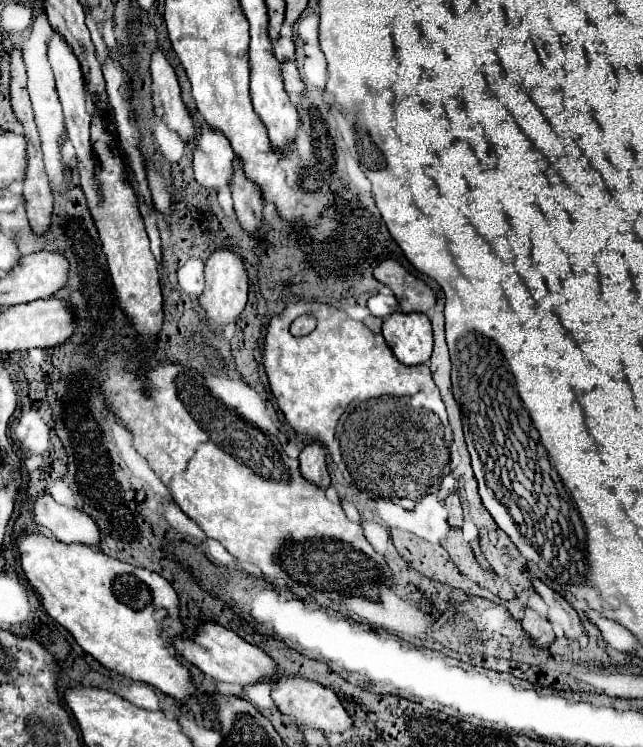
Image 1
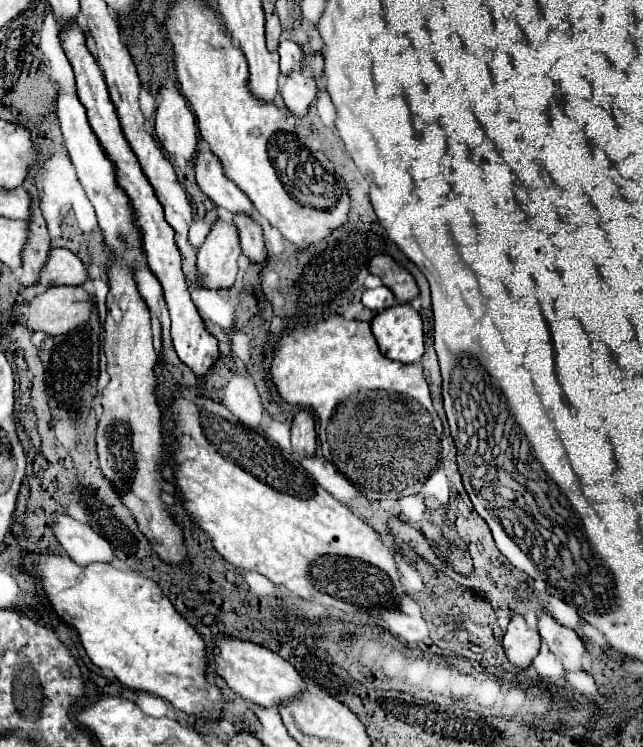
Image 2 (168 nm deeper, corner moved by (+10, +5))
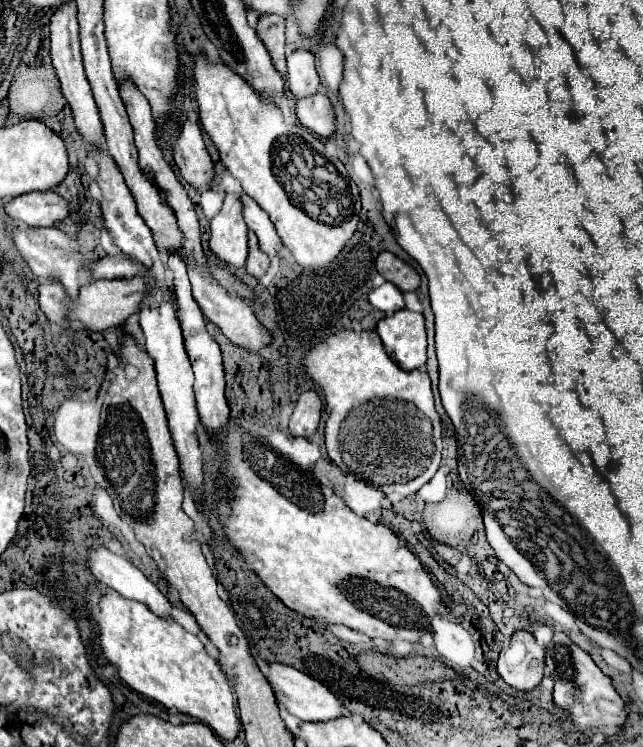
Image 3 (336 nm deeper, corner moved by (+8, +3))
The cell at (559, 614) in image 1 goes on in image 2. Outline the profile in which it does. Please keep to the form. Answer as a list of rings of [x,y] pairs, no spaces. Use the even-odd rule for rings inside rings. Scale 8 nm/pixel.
[[[544,610],[544,614],[538,618],[538,632],[542,640],[548,642],[550,652],[554,652],[562,660],[564,670],[582,670],[580,656],[584,654],[584,644],[572,628],[562,626],[550,616],[548,610]]]

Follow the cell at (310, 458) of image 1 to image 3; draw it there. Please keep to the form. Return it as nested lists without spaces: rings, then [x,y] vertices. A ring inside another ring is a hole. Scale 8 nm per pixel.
[[[306,390],[300,394],[296,408],[290,416],[290,432],[294,436],[310,436],[318,428],[320,422],[320,412],[322,412],[322,400],[316,390]]]

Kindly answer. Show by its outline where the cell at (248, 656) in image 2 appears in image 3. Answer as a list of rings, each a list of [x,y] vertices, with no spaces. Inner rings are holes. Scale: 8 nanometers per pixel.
[[[264,662],[262,670],[268,676],[268,680],[272,682],[276,698],[288,708],[290,714],[294,714],[302,722],[326,722],[326,720],[336,720],[336,718],[344,716],[344,704],[322,682],[306,676],[304,672],[300,672],[296,668],[284,666],[284,664],[266,664]]]

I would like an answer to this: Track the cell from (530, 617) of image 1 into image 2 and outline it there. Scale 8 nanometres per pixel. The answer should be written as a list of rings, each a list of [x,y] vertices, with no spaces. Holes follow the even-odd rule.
[[[514,614],[508,624],[508,630],[504,634],[504,650],[512,664],[516,664],[520,668],[530,666],[540,650],[538,630],[532,630],[526,624],[524,616]]]

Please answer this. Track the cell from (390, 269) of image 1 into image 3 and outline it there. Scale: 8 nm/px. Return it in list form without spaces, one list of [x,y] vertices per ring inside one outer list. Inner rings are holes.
[[[380,252],[376,258],[376,268],[388,282],[396,284],[404,292],[416,290],[420,286],[420,274],[392,252]]]

